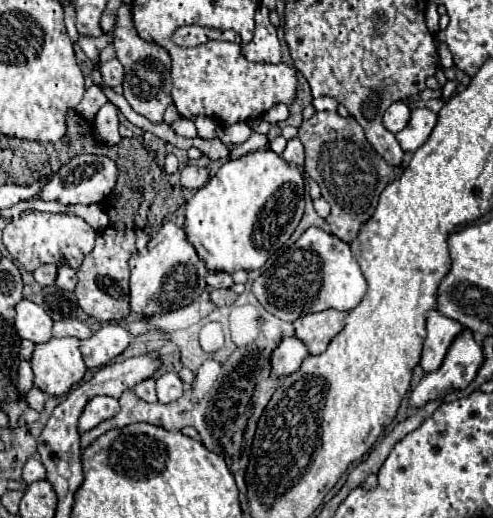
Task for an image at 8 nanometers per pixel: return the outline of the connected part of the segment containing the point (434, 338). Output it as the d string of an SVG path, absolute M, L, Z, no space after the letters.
M439 310L427 312L427 338L421 354L421 366L425 372L433 372L443 364L449 346L463 330L465 326L461 322L443 316Z

